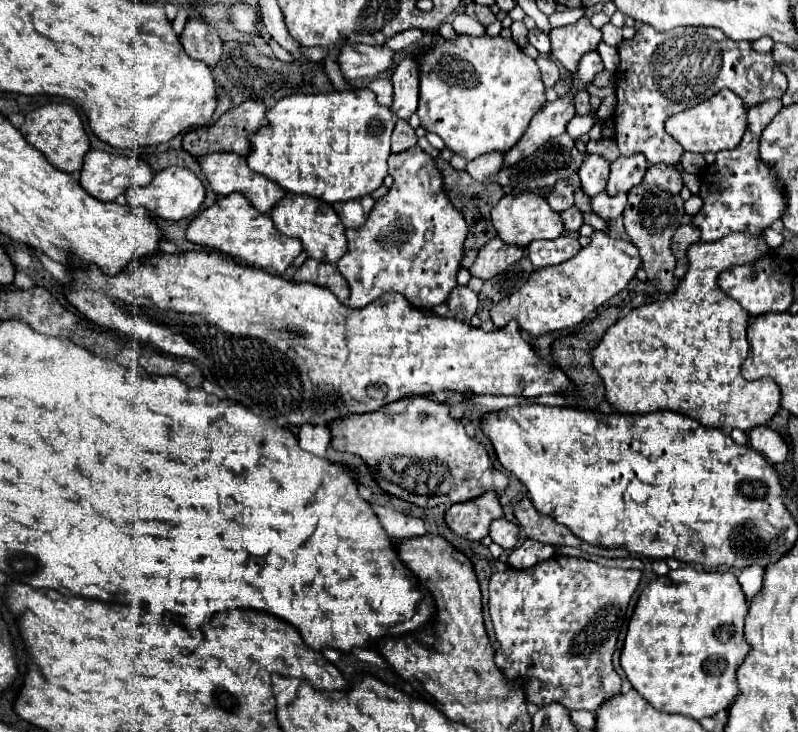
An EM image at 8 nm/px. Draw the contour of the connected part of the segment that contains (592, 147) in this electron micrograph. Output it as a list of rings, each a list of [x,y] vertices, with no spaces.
[[[602,138],[602,140],[598,140],[598,142],[588,142],[586,144],[586,152],[588,154],[600,154],[600,156],[604,156],[608,162],[614,162],[616,158],[618,158],[618,146],[616,146],[616,142],[614,142],[614,138]]]

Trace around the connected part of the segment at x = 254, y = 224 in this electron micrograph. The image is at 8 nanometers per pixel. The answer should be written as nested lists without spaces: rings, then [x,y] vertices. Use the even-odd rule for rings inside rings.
[[[238,192],[228,196],[218,196],[212,206],[208,206],[190,222],[186,230],[186,238],[196,246],[220,250],[250,266],[256,266],[274,274],[284,274],[284,270],[292,264],[292,260],[302,252],[302,242],[298,238],[290,238],[280,230],[276,230],[270,216],[260,214]]]

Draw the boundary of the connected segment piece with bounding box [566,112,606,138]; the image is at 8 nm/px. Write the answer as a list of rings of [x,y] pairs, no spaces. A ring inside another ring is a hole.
[[[590,112],[590,114],[586,114],[586,116],[576,116],[576,114],[574,114],[574,118],[568,122],[566,132],[568,132],[572,138],[582,138],[582,136],[586,136],[586,134],[590,132],[590,128],[592,128],[594,124],[600,124],[600,128],[604,128],[606,120],[598,118],[596,112]]]

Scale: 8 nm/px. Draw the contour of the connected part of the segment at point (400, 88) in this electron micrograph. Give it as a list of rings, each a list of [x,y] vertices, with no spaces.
[[[420,50],[408,54],[392,72],[392,84],[394,84],[394,106],[392,112],[396,118],[408,120],[418,106],[418,94],[420,94],[420,68],[418,68],[418,58]]]

